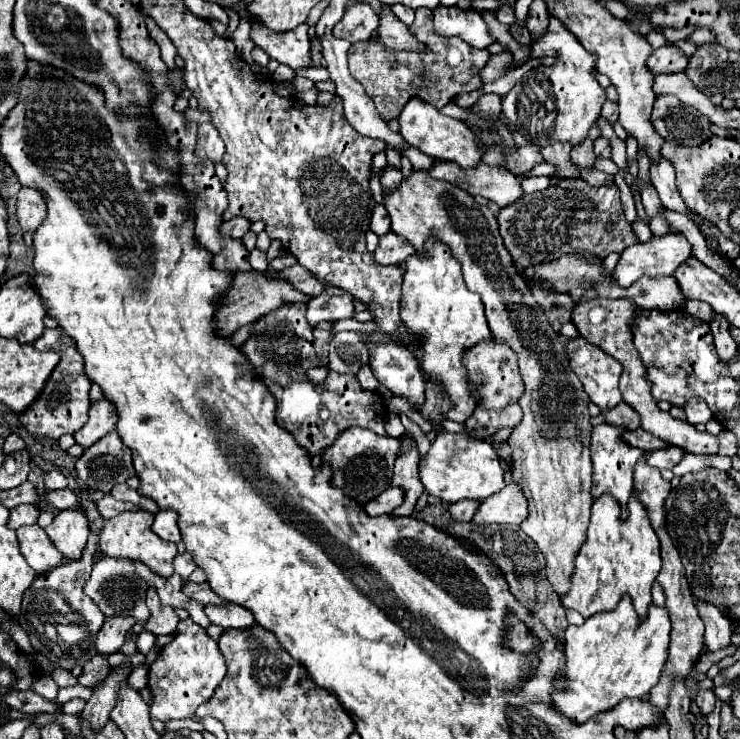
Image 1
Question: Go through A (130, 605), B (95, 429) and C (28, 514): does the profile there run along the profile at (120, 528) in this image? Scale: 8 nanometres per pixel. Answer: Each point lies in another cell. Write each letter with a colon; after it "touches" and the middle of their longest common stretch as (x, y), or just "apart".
A: touches (117, 557)
B: apart
C: apart

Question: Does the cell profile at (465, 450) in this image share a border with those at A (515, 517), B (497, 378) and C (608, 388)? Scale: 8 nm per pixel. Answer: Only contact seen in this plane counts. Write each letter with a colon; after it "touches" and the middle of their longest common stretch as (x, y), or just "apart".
A: touches (495, 492)
B: apart
C: apart

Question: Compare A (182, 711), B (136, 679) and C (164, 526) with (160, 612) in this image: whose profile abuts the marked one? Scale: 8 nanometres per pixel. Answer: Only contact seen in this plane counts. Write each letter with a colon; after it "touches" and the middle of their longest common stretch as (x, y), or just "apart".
A: touches (176, 627)
B: apart
C: apart

